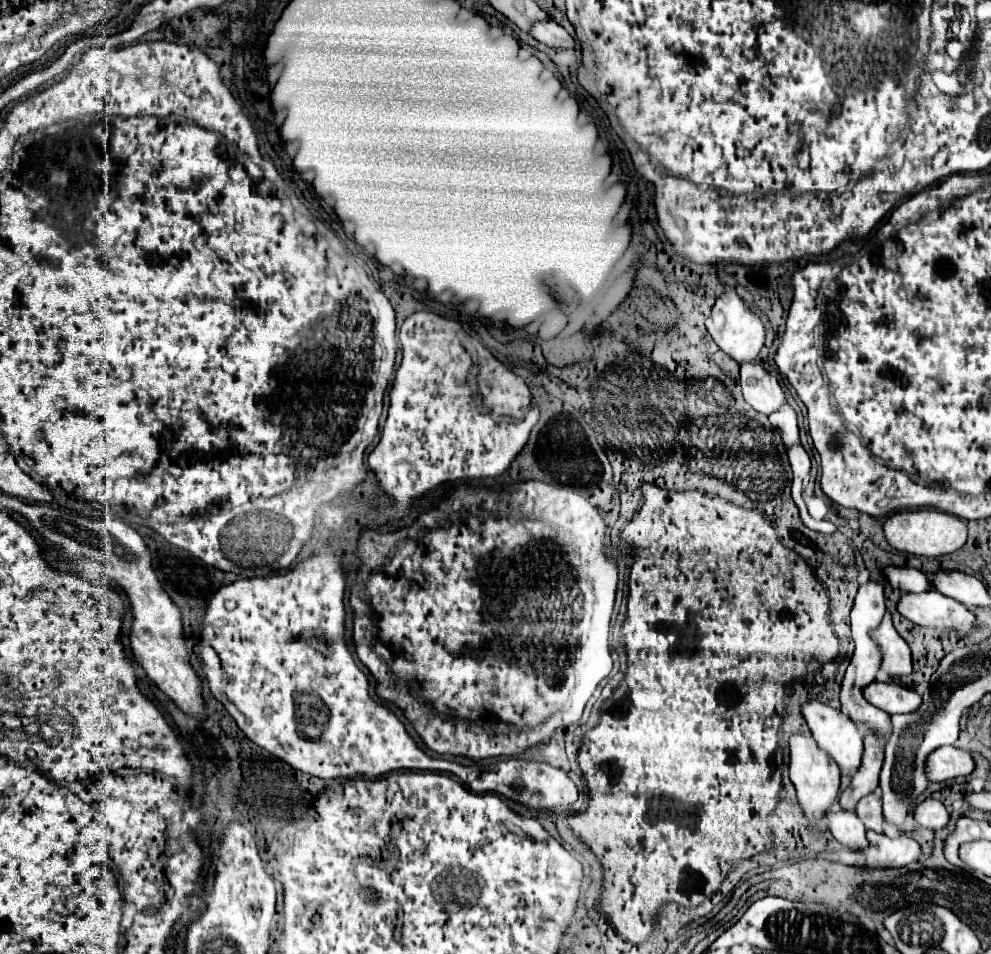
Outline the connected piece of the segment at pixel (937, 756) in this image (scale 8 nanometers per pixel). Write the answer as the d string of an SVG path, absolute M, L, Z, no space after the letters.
M952 745L936 749L926 759L928 781L948 781L948 779L970 775L972 771L974 771L972 755Z

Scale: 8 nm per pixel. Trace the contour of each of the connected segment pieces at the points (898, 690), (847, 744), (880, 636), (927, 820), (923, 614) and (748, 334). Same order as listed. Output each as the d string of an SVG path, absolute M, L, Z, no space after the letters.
M872 681L870 685L862 689L862 693L868 703L872 703L874 707L886 713L910 713L918 709L922 701L916 691L912 691L906 685L898 685L898 683Z
M806 701L802 705L802 715L818 745L822 745L822 749L826 749L838 763L842 777L852 777L858 771L858 761L862 759L862 735L858 731L858 725L842 711L832 709L820 701Z
M886 613L882 627L874 631L874 639L882 649L882 671L888 677L902 677L912 673L912 657L908 643L896 633L890 613Z
M924 799L922 803L916 805L914 809L914 819L928 829L944 829L950 821L950 813L940 801L934 799Z
M930 589L924 593L902 593L898 601L898 613L922 627L954 629L960 635L970 633L974 627L974 615L958 601Z
M728 289L712 307L710 317L706 319L706 329L710 333L710 337L716 341L716 345L730 355L734 361L738 363L746 363L746 361L754 361L756 355L760 353L760 349L764 347L764 325L760 321L758 315L754 315L744 301L738 297L736 291Z

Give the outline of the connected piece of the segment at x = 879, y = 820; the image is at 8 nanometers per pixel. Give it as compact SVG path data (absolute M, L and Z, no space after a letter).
M876 791L876 793L870 793L870 795L862 797L856 803L856 815L862 819L866 829L882 833L884 817L882 817L882 799L880 799L880 793Z

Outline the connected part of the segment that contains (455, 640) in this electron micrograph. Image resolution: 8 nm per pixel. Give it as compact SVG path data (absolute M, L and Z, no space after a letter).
M524 481L524 483L516 483L510 487L504 487L500 493L488 491L486 487L470 487L470 485L460 485L452 491L452 495L448 497L448 503L444 501L442 505L434 507L434 509L450 509L452 513L448 515L448 519L440 525L428 531L426 521L426 513L420 515L418 523L424 525L422 529L416 531L416 535L406 537L404 543L400 545L400 549L384 563L384 567L376 573L370 575L368 583L366 583L366 593L370 595L370 607L376 619L376 629L380 633L374 651L378 653L378 657L382 657L390 669L390 673L394 677L398 677L400 681L412 683L410 687L414 689L414 683L418 683L418 695L416 699L410 697L402 697L402 701L406 699L408 703L402 703L402 707L406 707L406 719L412 723L412 727L416 729L416 733L422 737L422 741L426 743L428 749L432 749L434 753L440 755L452 755L452 757L468 757L474 763L488 759L488 757L500 757L500 755L520 755L526 749L530 749L532 745L538 743L548 743L550 737L560 728L574 725L580 721L582 711L588 703L588 699L592 697L592 693L596 691L598 683L612 671L612 657L610 657L610 619L612 619L612 611L614 611L614 595L616 595L616 581L618 581L618 569L616 569L616 561L612 561L606 551L604 551L604 533L606 533L606 523L602 519L600 513L596 513L596 509L590 505L590 497L582 495L578 487L558 483L558 485L550 485L544 481Z

